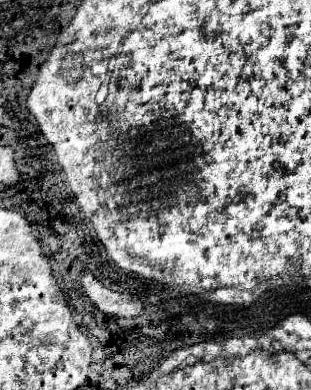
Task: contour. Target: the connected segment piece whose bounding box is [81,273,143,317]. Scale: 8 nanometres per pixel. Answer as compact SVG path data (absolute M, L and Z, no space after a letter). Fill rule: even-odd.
M83 273L83 289L93 305L113 317L137 317L143 313L141 301L135 301L129 293L117 293L103 287L91 273Z

